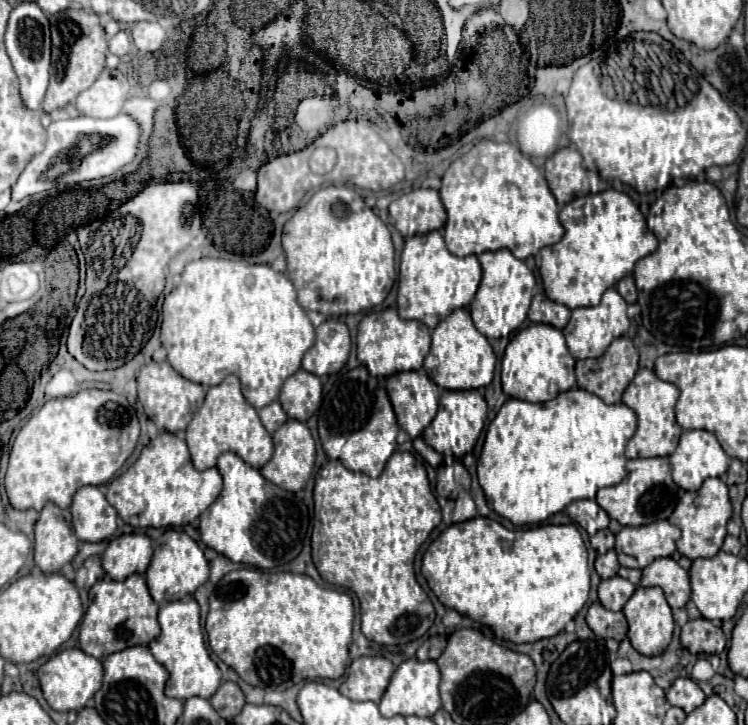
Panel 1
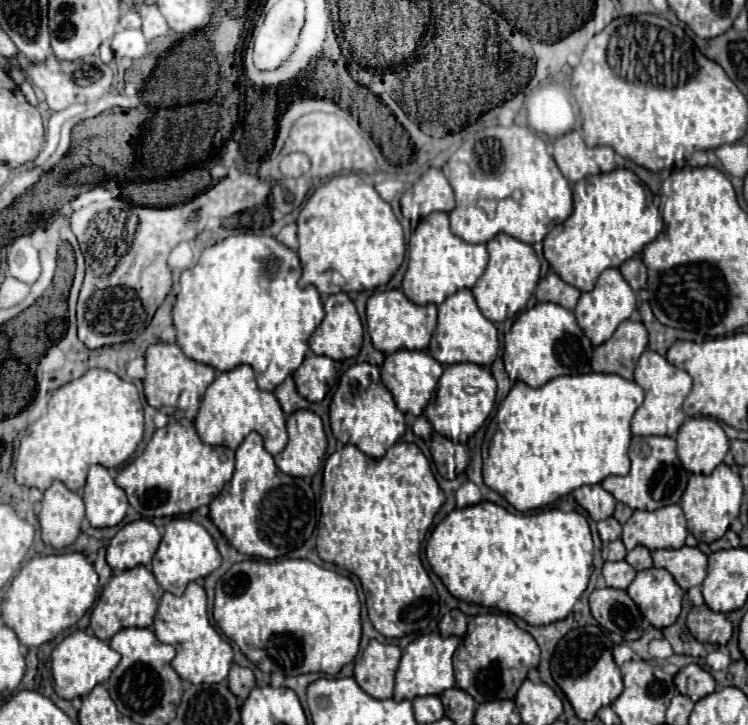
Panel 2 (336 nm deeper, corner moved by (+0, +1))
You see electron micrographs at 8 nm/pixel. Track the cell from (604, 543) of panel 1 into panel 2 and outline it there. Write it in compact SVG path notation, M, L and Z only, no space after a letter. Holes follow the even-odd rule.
M606 518L606 520L598 522L598 534L604 544L618 540L622 536L622 524L616 518Z

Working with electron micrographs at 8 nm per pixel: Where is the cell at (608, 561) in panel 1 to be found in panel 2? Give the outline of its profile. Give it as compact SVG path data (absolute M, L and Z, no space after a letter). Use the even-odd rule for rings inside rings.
M614 540L602 548L602 558L604 560L622 560L626 556L626 548L622 540Z

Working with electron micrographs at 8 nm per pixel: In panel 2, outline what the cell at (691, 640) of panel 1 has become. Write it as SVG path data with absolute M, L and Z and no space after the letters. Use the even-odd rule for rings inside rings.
M706 604L692 606L686 624L692 636L700 642L724 646L732 638L732 622L724 614L712 612Z

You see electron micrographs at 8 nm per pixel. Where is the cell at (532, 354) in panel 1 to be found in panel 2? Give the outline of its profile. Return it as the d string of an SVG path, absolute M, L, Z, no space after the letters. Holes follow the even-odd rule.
M538 302L536 306L524 310L510 332L504 338L504 366L512 382L526 382L532 388L540 388L550 382L554 376L562 374L588 374L592 358L592 342L586 338L582 328L576 322L572 310L554 304Z

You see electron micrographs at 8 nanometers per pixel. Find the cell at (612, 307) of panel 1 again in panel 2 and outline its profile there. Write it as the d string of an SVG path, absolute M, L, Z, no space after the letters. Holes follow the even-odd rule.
M606 268L606 272L602 272L602 276L598 278L596 286L590 292L582 292L582 296L574 308L574 314L576 314L578 324L582 324L582 330L586 332L586 336L590 336L592 344L598 346L614 334L614 330L618 328L618 324L622 320L630 318L634 308L636 308L636 294L628 286L628 282L620 274L620 270L618 268Z

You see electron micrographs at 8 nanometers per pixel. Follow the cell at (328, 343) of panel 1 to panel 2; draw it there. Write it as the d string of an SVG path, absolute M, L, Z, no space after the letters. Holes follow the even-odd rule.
M338 292L324 302L324 320L310 336L314 354L330 356L332 360L346 360L360 352L364 328L354 302L346 292Z

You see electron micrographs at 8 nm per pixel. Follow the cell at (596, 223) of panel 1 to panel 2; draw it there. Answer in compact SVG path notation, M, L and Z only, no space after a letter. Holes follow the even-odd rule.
M616 168L606 174L586 176L574 184L574 212L568 220L548 232L548 236L544 238L544 256L550 262L552 270L562 276L562 280L574 284L580 292L588 292L590 288L594 288L598 276L606 268L618 268L624 260L638 256L642 248L662 232L662 228L662 216L658 208L650 202L650 194L640 178L632 170Z

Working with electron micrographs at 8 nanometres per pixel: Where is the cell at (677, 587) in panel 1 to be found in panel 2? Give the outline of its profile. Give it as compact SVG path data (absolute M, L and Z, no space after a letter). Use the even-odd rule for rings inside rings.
M682 546L678 550L654 550L652 558L654 566L666 568L682 590L700 586L708 574L708 556L702 554L700 548Z

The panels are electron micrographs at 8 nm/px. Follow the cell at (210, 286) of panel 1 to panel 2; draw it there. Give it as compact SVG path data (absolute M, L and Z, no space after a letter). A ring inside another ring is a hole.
M238 234L206 248L194 268L180 276L180 294L176 298L172 316L178 330L176 344L202 364L214 364L220 372L232 370L240 364L254 368L258 388L272 392L292 374L308 352L308 338L324 318L324 306L314 286L300 288L300 260L298 254L276 242L270 236Z

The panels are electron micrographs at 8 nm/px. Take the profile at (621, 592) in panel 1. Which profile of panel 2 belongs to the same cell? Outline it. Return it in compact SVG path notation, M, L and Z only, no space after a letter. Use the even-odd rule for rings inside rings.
M620 560L620 562L604 562L602 576L606 580L606 586L626 590L630 586L630 582L634 580L636 570L624 560Z

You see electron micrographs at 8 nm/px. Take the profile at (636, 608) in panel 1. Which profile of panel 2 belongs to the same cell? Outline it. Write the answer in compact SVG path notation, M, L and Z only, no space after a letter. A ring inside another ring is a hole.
M664 568L640 570L628 586L628 594L644 618L656 628L666 628L676 622L684 598L684 590Z

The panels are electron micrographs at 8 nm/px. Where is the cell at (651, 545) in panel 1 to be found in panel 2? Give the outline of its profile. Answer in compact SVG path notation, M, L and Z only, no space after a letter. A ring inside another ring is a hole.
M678 504L658 508L654 512L634 510L632 518L624 524L622 542L628 550L642 544L648 550L682 548L688 536L686 518Z

